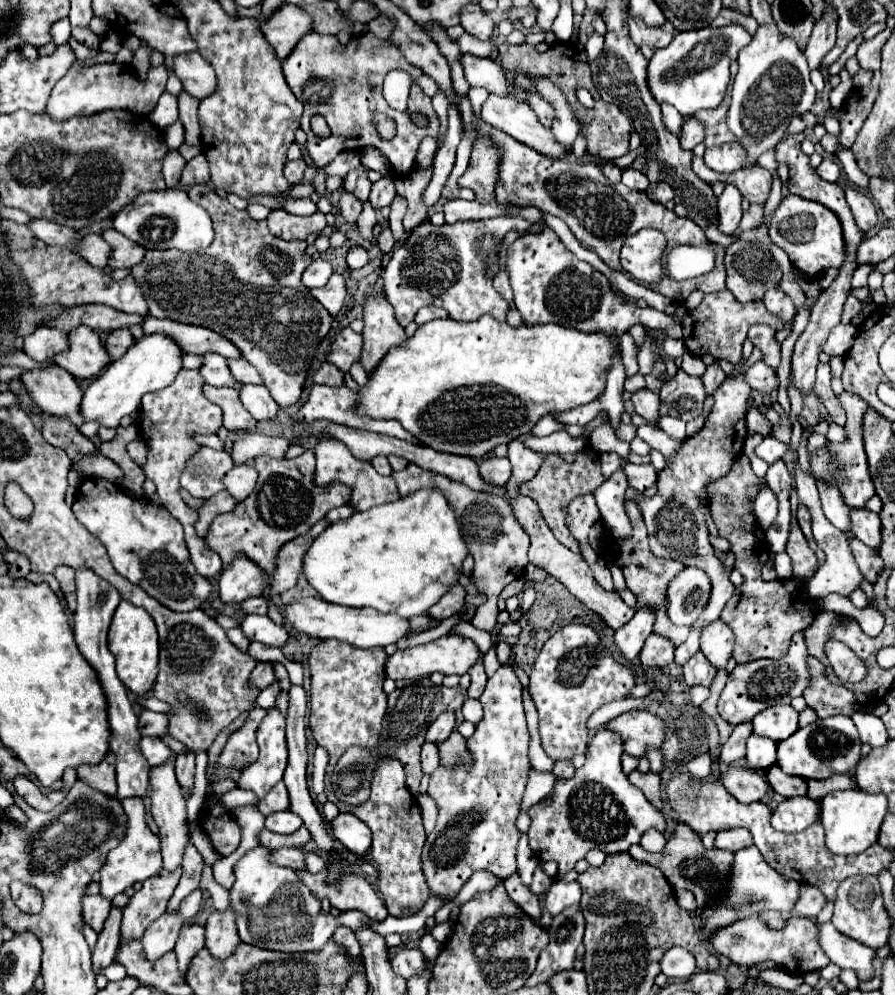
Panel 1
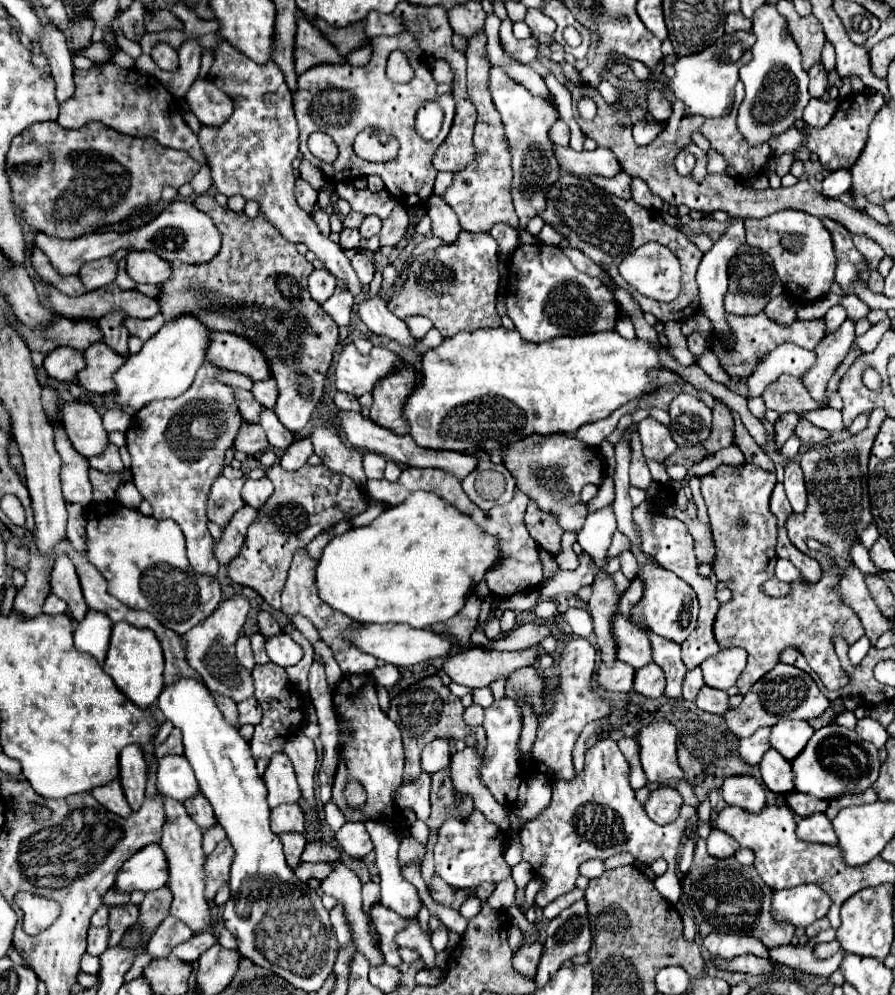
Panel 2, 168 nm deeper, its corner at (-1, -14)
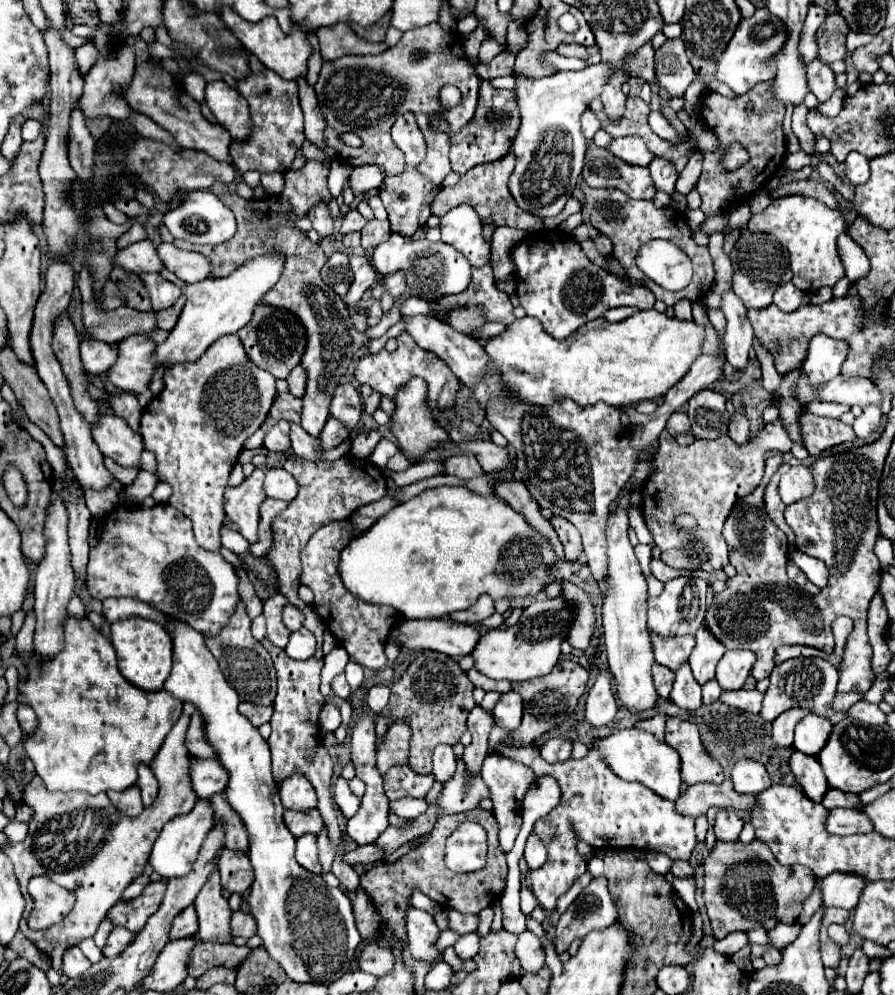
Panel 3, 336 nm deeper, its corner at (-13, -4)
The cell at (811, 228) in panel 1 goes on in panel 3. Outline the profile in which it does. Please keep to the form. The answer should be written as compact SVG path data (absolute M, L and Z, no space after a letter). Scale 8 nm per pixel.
M802 194L772 198L770 206L760 214L754 214L748 222L750 232L774 234L782 246L786 246L790 254L790 268L794 272L792 284L804 292L834 286L844 276L844 266L836 248L836 238L844 232L844 228L846 224L840 210L828 208L826 204Z

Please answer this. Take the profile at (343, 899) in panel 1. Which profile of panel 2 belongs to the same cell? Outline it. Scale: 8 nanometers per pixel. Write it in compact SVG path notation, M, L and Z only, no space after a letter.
M374 904L370 908L370 918L372 918L372 924L374 924L378 936L380 936L386 964L400 966L402 960L398 956L398 946L394 944L394 936L406 926L406 920L402 916L398 916L394 910L384 908L382 904Z

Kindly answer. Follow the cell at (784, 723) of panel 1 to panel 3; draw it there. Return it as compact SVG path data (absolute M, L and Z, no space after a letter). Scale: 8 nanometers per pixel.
M808 714L796 726L794 748L802 754L818 756L818 752L822 752L822 746L826 744L826 738L830 736L832 726L834 724L828 718L822 718L818 714Z

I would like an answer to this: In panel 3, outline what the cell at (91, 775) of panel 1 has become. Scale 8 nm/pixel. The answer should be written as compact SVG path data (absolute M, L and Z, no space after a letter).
M130 786L130 788L122 790L122 792L108 792L108 798L110 798L110 802L114 802L114 806L116 806L122 814L126 814L126 816L130 816L130 818L142 814L142 810L144 810L138 786Z

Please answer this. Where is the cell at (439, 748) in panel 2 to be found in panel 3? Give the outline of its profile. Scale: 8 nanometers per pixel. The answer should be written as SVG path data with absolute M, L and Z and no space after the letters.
M438 746L434 750L434 778L436 782L448 782L456 772L456 758L450 746Z

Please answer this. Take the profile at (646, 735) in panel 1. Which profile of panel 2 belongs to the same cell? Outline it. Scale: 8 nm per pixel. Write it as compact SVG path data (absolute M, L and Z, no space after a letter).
M652 722L648 726L642 726L636 732L636 740L640 744L640 762L644 768L644 774L650 782L668 782L670 778L682 780L684 774L676 762L676 728L670 722Z

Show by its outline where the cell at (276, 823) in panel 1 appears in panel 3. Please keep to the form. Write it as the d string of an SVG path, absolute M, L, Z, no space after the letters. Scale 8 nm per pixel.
M304 834L296 840L296 860L302 868L306 868L312 874L322 874L322 866L318 860L318 848L316 848L316 836Z

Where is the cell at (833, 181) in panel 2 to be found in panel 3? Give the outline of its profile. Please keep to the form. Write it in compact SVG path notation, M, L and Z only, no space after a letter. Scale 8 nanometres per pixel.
M852 152L852 154L846 158L846 162L844 162L844 166L846 166L846 178L848 178L854 186L858 186L858 184L862 184L862 182L866 182L866 180L870 178L868 162L870 162L870 160L868 160L864 154L858 154L858 152Z

